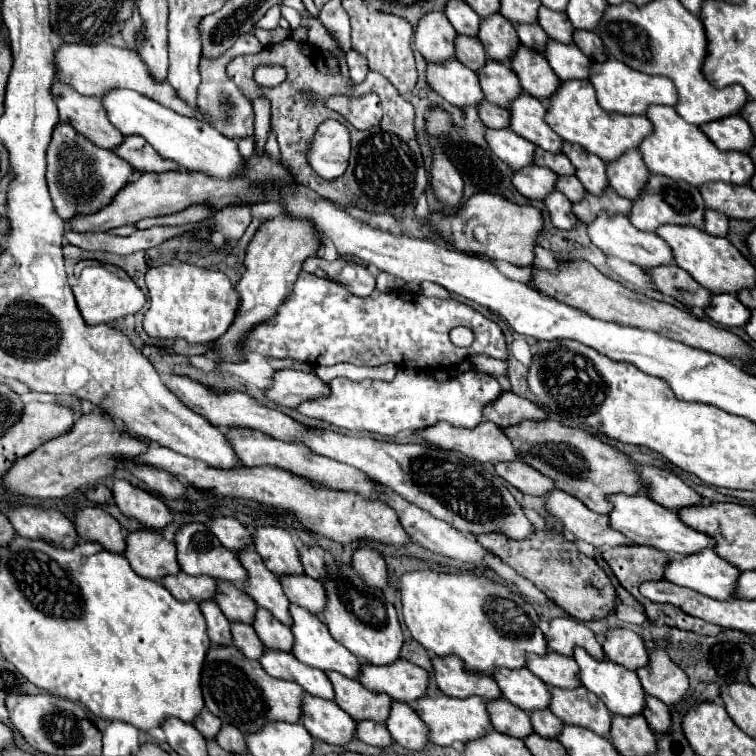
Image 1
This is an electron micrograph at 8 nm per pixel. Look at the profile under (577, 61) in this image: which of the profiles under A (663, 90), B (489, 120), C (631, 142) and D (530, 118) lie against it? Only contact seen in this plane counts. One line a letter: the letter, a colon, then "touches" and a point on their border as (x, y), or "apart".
A: touches (590, 70)
B: apart
C: touches (574, 79)
D: apart

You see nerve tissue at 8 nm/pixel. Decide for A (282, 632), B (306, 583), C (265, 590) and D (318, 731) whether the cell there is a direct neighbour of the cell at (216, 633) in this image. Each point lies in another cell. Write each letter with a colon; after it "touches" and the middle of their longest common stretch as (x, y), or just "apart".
A: apart
B: apart
C: apart
D: apart

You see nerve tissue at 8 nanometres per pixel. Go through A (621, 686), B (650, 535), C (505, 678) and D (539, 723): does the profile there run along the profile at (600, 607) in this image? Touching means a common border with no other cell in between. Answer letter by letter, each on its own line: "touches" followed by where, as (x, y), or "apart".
A: apart
B: apart
C: apart
D: apart

